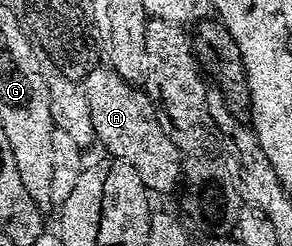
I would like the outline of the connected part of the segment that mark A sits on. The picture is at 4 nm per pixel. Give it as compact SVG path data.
M94 66L88 71L84 85L86 102L90 102L90 122L94 122L96 140L108 151L105 153L111 159L130 162L149 193L172 192L176 187L177 191L182 184L180 151L162 123L153 97L143 87L122 78L107 66Z

